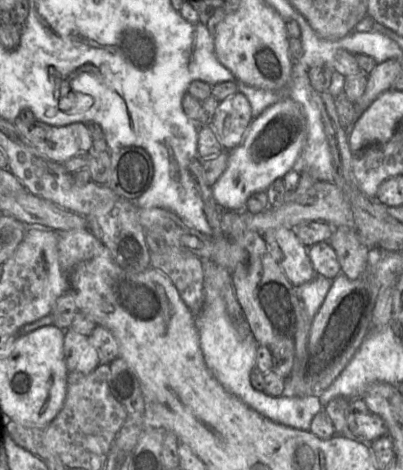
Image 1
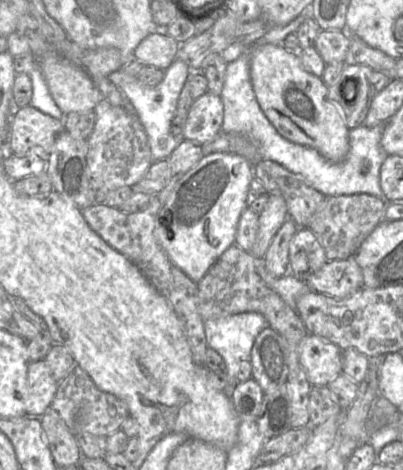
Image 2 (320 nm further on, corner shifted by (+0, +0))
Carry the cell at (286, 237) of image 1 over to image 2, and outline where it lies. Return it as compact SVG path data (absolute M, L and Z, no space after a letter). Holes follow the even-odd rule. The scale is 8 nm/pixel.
M353 257L327 261L317 272L305 279L310 290L343 299L363 288L363 275Z

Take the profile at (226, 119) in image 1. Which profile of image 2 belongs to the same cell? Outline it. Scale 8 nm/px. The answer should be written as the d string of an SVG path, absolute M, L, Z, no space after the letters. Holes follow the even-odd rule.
M207 92L191 105L182 138L201 145L211 142L222 131L223 115L221 97Z

